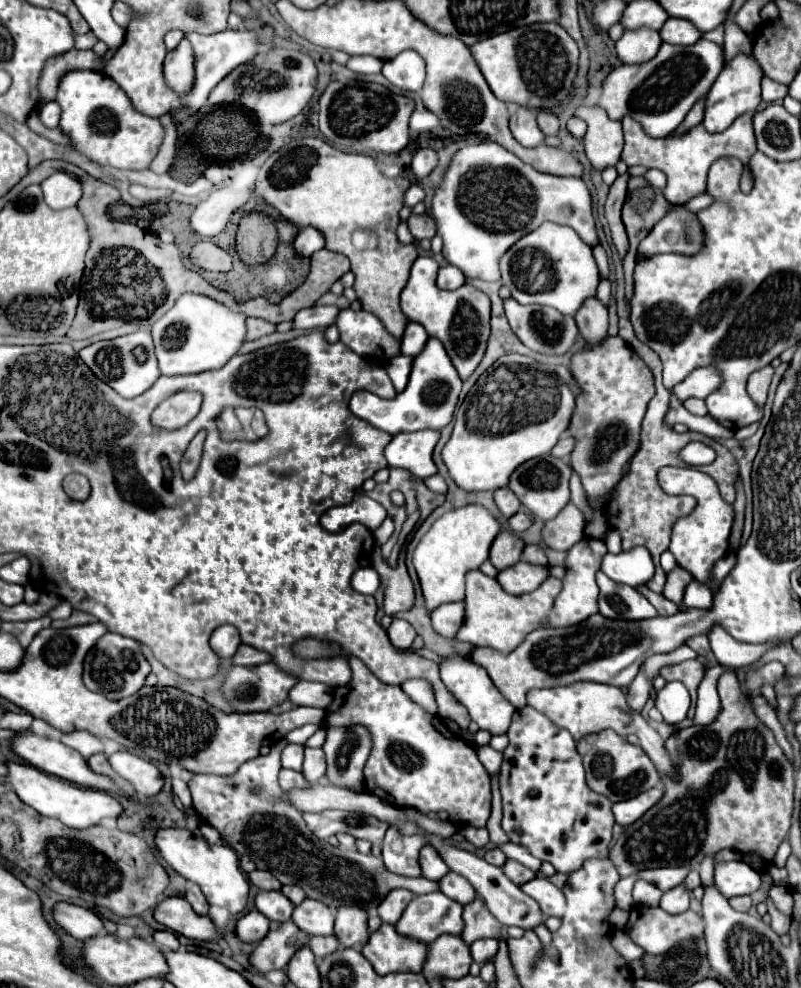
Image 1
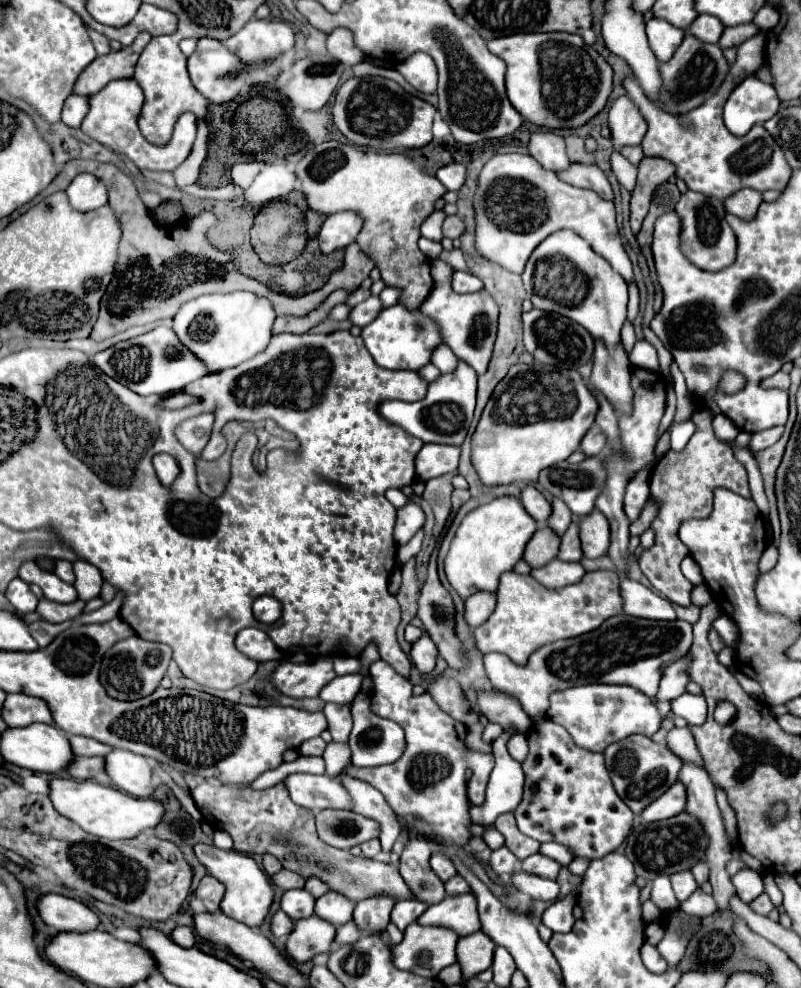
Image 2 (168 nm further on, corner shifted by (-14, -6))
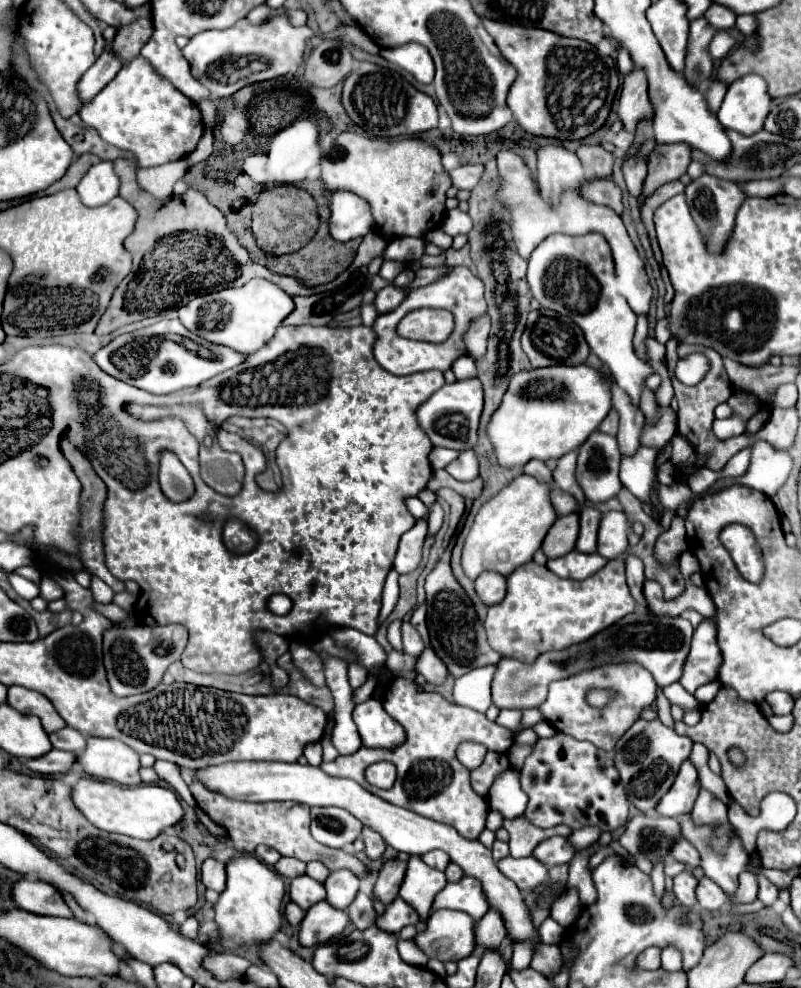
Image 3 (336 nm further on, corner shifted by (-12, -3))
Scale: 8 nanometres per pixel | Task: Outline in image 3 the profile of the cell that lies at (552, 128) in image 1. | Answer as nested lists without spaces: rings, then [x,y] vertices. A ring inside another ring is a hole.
[[[580,146],[576,150],[576,156],[580,158],[584,170],[588,172],[588,176],[610,176],[612,174],[612,166],[614,166],[614,156],[610,152],[606,152],[600,146]]]

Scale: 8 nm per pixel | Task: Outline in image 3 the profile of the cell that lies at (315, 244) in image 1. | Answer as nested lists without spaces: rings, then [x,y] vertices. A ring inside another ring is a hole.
[[[334,192],[330,202],[330,236],[346,242],[372,230],[372,214],[366,200],[350,192]]]

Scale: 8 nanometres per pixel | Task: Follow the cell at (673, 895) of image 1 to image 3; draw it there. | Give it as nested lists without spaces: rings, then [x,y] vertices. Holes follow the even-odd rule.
[[[706,876],[700,880],[696,888],[696,898],[704,910],[720,910],[728,902],[728,896]]]

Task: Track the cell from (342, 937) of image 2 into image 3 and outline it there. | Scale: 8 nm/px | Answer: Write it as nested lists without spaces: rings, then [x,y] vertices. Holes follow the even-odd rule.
[[[358,894],[356,900],[346,910],[350,916],[350,926],[356,930],[366,930],[376,924],[376,912],[372,908],[372,898],[366,894]]]

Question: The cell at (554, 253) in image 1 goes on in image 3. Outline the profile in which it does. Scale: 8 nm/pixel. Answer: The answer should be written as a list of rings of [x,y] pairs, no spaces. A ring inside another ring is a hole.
[[[594,232],[584,236],[552,234],[530,256],[528,284],[542,308],[566,314],[582,328],[590,350],[608,364],[616,384],[630,394],[634,404],[638,404],[642,382],[652,374],[652,368],[634,354],[632,336],[636,314],[616,290],[614,260],[604,236]]]

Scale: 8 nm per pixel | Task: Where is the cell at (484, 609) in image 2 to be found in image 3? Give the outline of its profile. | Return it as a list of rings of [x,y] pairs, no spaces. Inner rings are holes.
[[[484,572],[474,580],[474,588],[484,606],[494,606],[502,602],[506,594],[506,578],[496,572]]]

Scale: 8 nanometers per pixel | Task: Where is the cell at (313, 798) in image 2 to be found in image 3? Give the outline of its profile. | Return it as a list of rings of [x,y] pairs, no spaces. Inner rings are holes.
[[[228,762],[222,766],[208,766],[206,770],[198,770],[196,774],[198,774],[196,778],[206,788],[218,790],[218,792],[222,792],[230,798],[236,798],[236,800],[250,800],[250,802],[292,800],[292,802],[300,802],[306,806],[344,808],[350,814],[354,814],[364,826],[376,830],[386,840],[386,844],[398,852],[422,856],[430,850],[444,850],[450,856],[450,860],[464,870],[466,876],[472,876],[482,884],[482,892],[488,900],[488,906],[492,910],[498,910],[498,914],[502,914],[502,920],[506,922],[506,936],[510,938],[510,942],[512,944],[530,942],[532,952],[536,952],[540,938],[538,938],[538,932],[532,924],[532,916],[530,916],[530,910],[524,902],[522,892],[518,890],[518,886],[510,878],[506,878],[498,870],[498,866],[492,860],[490,848],[486,848],[478,840],[462,838],[452,826],[428,820],[428,818],[414,814],[406,808],[394,806],[394,804],[370,794],[358,782],[328,776],[318,766],[302,766],[298,762],[294,762],[294,764],[286,764],[286,762]]]

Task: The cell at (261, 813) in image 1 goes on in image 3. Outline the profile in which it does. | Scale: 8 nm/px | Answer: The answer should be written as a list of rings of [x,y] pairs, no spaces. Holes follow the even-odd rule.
[[[192,782],[190,784],[190,792],[196,798],[196,804],[222,828],[226,828],[234,848],[238,852],[244,854],[252,854],[256,850],[258,844],[266,844],[274,850],[278,850],[282,856],[292,856],[298,858],[302,862],[310,862],[310,860],[318,860],[324,862],[324,866],[328,866],[330,872],[346,868],[350,872],[354,872],[358,878],[370,874],[368,866],[364,862],[360,862],[356,856],[346,854],[344,850],[334,850],[328,846],[322,846],[320,842],[316,842],[310,834],[310,808],[296,804],[296,802],[242,802],[242,800],[234,800],[234,798],[226,798],[224,794],[212,792],[206,786],[202,786],[200,782]]]

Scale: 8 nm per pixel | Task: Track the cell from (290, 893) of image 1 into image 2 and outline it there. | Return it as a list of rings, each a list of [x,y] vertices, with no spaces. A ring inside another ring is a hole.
[[[310,877],[310,879],[306,881],[306,889],[308,889],[314,897],[320,897],[320,895],[324,895],[324,893],[328,891],[328,885],[326,885],[324,881],[320,881],[318,877]]]

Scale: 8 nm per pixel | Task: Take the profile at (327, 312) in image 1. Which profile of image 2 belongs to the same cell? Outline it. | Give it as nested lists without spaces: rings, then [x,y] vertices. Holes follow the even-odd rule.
[[[370,297],[370,299],[366,299],[364,303],[360,303],[360,305],[356,305],[356,307],[352,309],[350,321],[352,321],[354,325],[364,327],[364,325],[372,323],[372,321],[378,317],[378,313],[380,313],[382,309],[384,309],[384,307],[382,307],[380,297]]]

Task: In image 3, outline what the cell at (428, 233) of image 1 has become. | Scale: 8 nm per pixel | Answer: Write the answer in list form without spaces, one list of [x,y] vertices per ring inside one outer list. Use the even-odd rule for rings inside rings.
[[[458,208],[448,210],[446,218],[442,222],[442,230],[450,236],[458,236],[458,234],[468,234],[472,228],[472,220],[466,212],[460,212]]]

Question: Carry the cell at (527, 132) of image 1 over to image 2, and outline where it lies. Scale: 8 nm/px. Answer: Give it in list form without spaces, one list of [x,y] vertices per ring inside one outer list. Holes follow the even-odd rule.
[[[538,129],[536,133],[532,133],[528,151],[548,171],[564,171],[572,165],[566,155],[564,139],[550,129]]]

